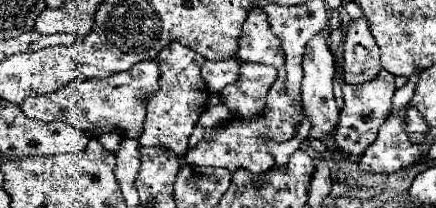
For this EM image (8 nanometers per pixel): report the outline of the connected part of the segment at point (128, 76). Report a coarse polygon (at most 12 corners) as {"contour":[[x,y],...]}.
{"contour":[[160,67],[26,97],[24,115],[138,139]]}

